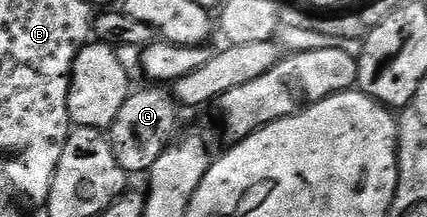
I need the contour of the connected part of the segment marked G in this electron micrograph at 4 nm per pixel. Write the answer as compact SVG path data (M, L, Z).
M146 85L143 91L131 90L130 96L120 108L120 113L116 113L116 121L112 121L112 125L108 128L110 144L116 153L116 161L120 161L120 165L127 173L131 176L138 175L141 171L142 174L149 173L152 165L156 165L156 160L160 158L160 153L164 153L164 149L175 142L174 130L178 127L178 111L180 112L179 104L165 86Z

